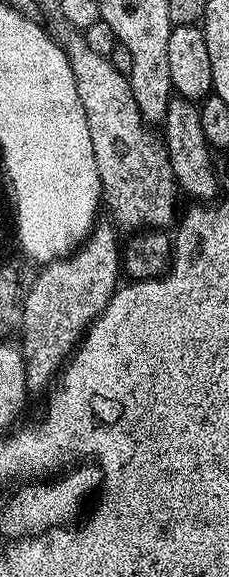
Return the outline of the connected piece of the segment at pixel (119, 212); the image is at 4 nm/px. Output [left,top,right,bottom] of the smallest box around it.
[54,22,178,232]

